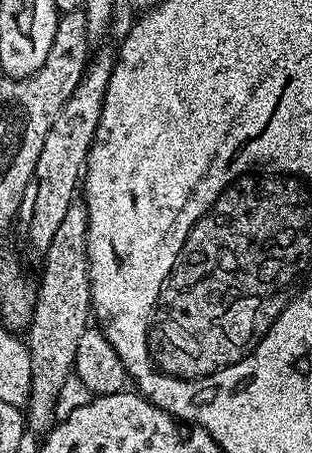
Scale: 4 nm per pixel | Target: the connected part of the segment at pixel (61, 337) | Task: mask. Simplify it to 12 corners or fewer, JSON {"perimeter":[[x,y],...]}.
{"perimeter":[[76,199],[44,257],[26,331],[37,435],[57,422],[92,317],[87,207]]}

